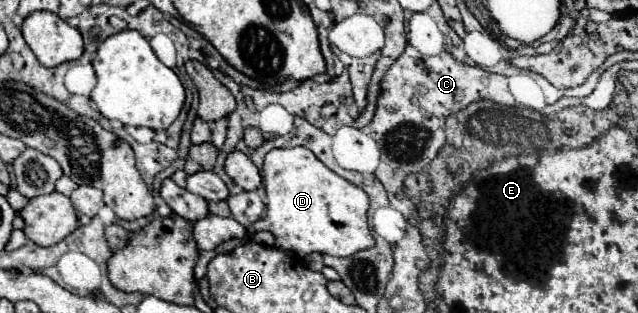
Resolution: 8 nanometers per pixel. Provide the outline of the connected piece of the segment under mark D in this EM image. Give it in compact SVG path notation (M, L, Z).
M307 147L269 151L261 175L267 191L267 215L255 221L251 229L271 231L277 249L303 259L313 251L349 257L375 245L367 225L367 193L333 173Z

